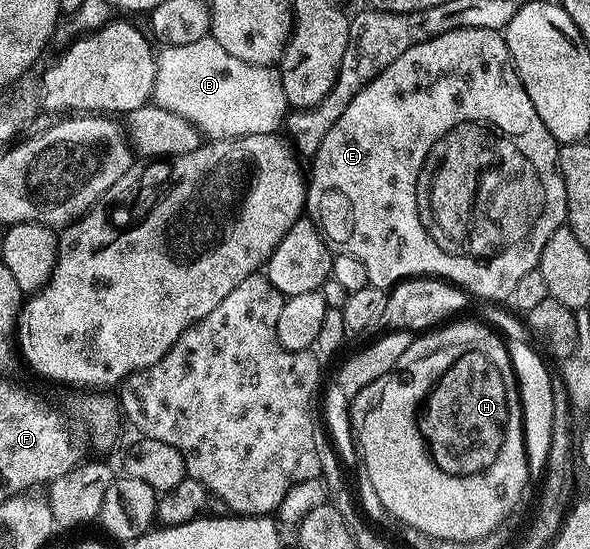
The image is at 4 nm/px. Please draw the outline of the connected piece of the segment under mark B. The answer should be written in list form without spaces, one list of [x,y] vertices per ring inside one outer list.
[[[212,37],[192,41],[192,45],[162,47],[156,62],[153,102],[192,121],[211,140],[273,135],[283,126],[288,104],[281,74],[274,67],[240,61]]]

